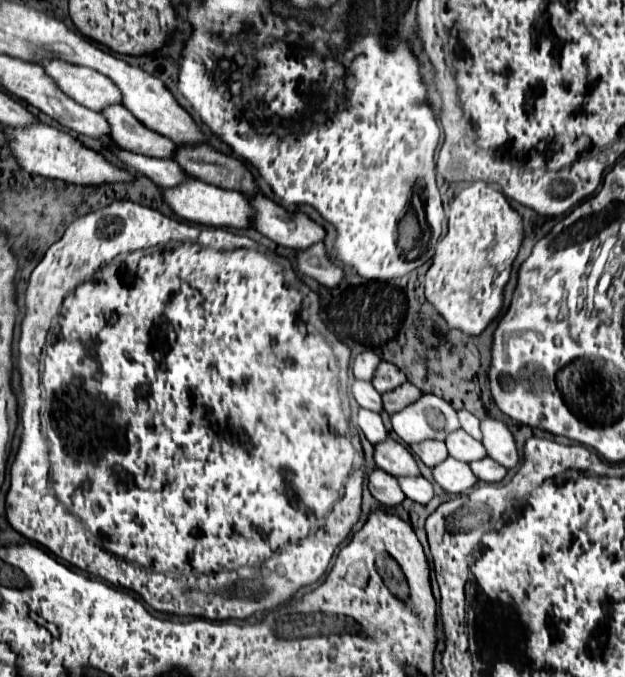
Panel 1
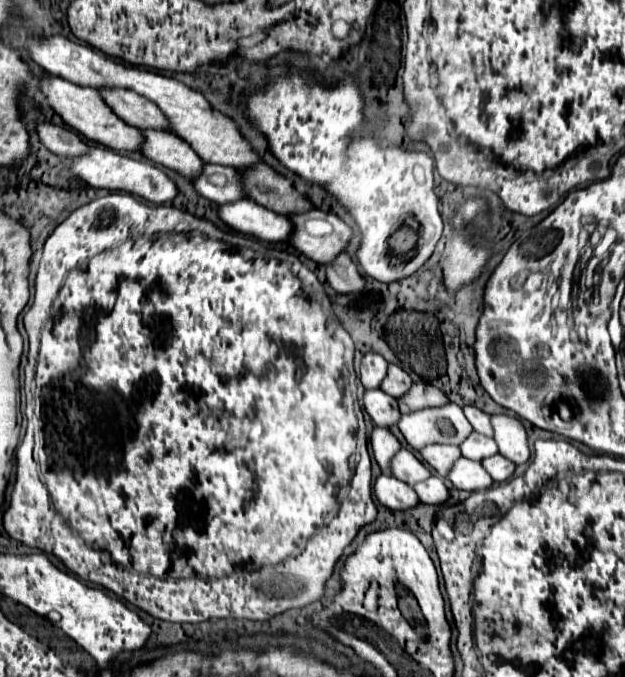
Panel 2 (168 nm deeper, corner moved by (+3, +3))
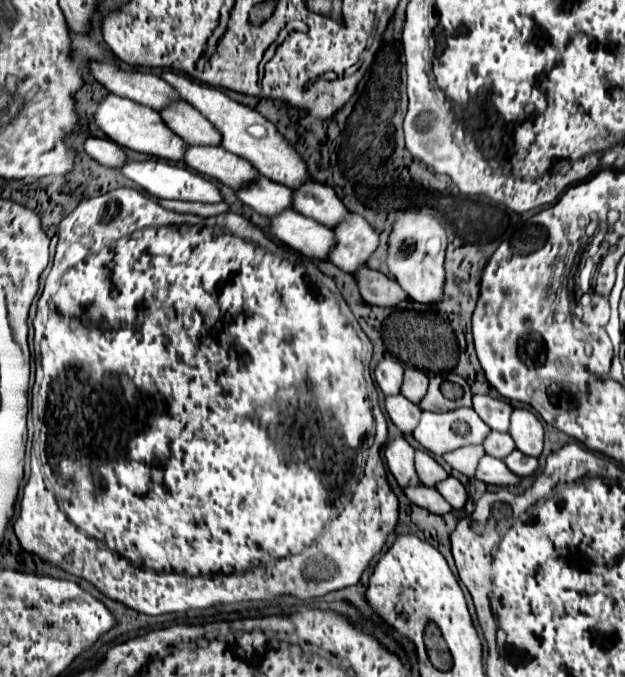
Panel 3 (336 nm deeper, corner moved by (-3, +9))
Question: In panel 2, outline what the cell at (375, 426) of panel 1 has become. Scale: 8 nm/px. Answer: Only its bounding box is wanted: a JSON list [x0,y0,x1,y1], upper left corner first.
[370,426,400,474]

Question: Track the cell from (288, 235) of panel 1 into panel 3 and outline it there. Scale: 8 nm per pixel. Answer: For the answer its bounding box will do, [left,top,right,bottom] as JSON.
[330,214,380,274]

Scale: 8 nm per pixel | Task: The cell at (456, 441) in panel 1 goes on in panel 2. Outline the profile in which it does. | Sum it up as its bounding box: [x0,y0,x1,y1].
[458,432,498,460]

